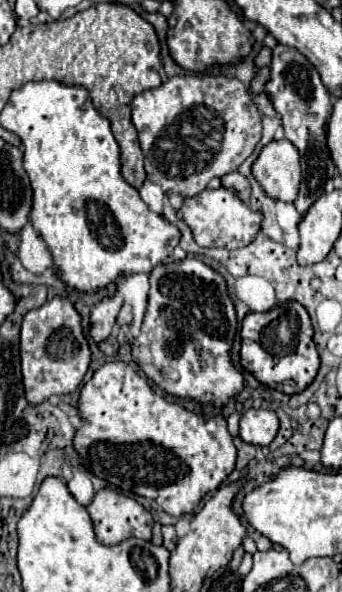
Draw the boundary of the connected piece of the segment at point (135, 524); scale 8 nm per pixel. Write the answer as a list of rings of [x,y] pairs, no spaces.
[[[104,487],[96,493],[94,501],[86,509],[88,509],[88,515],[94,523],[96,539],[102,545],[118,545],[118,543],[122,543],[130,537],[138,537],[138,539],[144,539],[144,541],[152,539],[152,523],[154,523],[152,513],[132,497],[126,497],[126,495],[110,489],[110,487]]]

